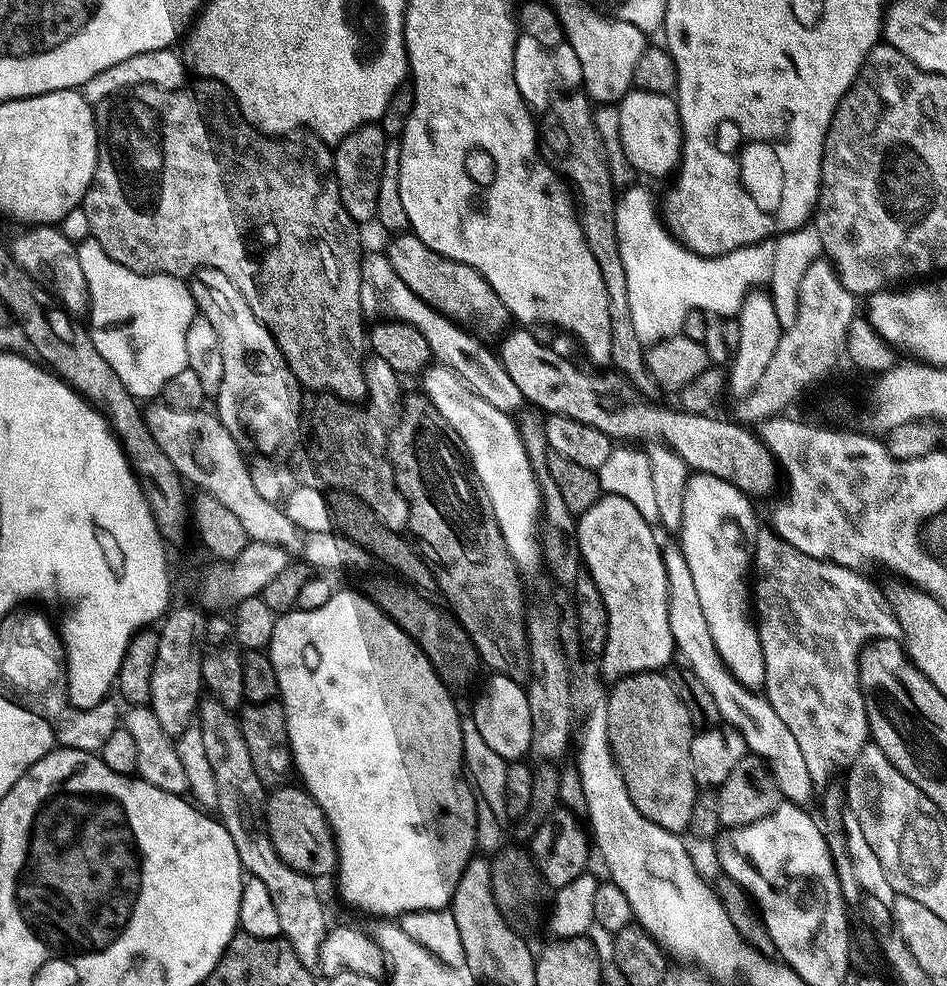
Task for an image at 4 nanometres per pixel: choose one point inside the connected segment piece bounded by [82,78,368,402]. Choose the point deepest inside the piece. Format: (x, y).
(182, 181)

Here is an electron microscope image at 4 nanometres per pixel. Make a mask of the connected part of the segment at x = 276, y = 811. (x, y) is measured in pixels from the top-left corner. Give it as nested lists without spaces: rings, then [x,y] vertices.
[[[276,786],[276,788],[267,793],[264,802],[264,819],[263,827],[266,829],[270,842],[274,846],[274,850],[278,850],[278,858],[282,858],[282,862],[286,862],[286,866],[290,866],[294,870],[298,870],[302,874],[313,878],[321,878],[320,876],[328,876],[337,871],[338,857],[336,854],[336,835],[332,833],[332,828],[328,825],[328,820],[322,814],[322,810],[318,806],[318,802],[314,802],[314,798],[309,792],[304,791],[303,787],[284,788],[288,786]]]

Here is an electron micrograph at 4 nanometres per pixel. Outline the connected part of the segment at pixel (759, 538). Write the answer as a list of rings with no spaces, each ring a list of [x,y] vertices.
[[[760,530],[756,534],[756,546],[752,550],[752,568],[754,569],[754,616],[760,629],[760,641],[762,642],[762,658],[766,662],[766,678],[762,689],[763,695],[768,697],[770,706],[774,706],[774,714],[786,722],[790,734],[798,741],[802,749],[802,758],[806,761],[806,770],[810,770],[810,778],[813,785],[824,786],[833,779],[839,768],[851,769],[852,763],[858,758],[858,754],[869,743],[868,715],[864,705],[864,695],[860,689],[860,653],[873,640],[881,638],[896,638],[901,635],[900,623],[892,613],[888,605],[888,597],[872,580],[867,580],[863,571],[846,566],[838,566],[829,560],[810,558],[810,554],[802,554],[802,550],[794,550],[790,542],[786,542],[781,536],[777,536],[771,530]]]

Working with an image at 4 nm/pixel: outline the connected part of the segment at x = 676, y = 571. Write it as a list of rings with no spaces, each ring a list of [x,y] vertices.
[[[665,543],[664,565],[666,566],[666,582],[668,583],[668,617],[670,618],[670,634],[676,643],[676,652],[683,663],[694,674],[698,674],[699,680],[706,686],[708,693],[714,697],[714,706],[718,706],[720,719],[729,729],[735,730],[738,726],[744,726],[740,722],[740,714],[736,714],[736,686],[738,678],[730,674],[730,670],[722,662],[718,654],[718,648],[714,646],[714,638],[710,635],[710,626],[706,623],[706,617],[698,603],[698,593],[694,586],[694,578],[690,575],[690,566],[686,566],[686,558],[680,550],[679,543]]]

